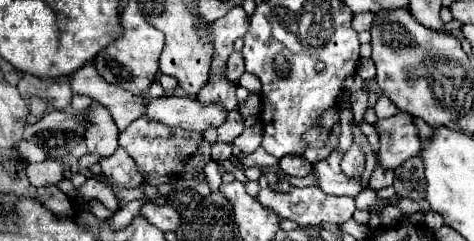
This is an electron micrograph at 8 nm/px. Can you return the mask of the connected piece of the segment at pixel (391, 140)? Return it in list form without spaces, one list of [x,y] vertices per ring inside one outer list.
[[[396,114],[390,120],[378,120],[376,130],[384,126],[384,140],[378,150],[378,164],[386,170],[396,170],[404,160],[418,156],[420,138],[410,120],[410,114]]]

